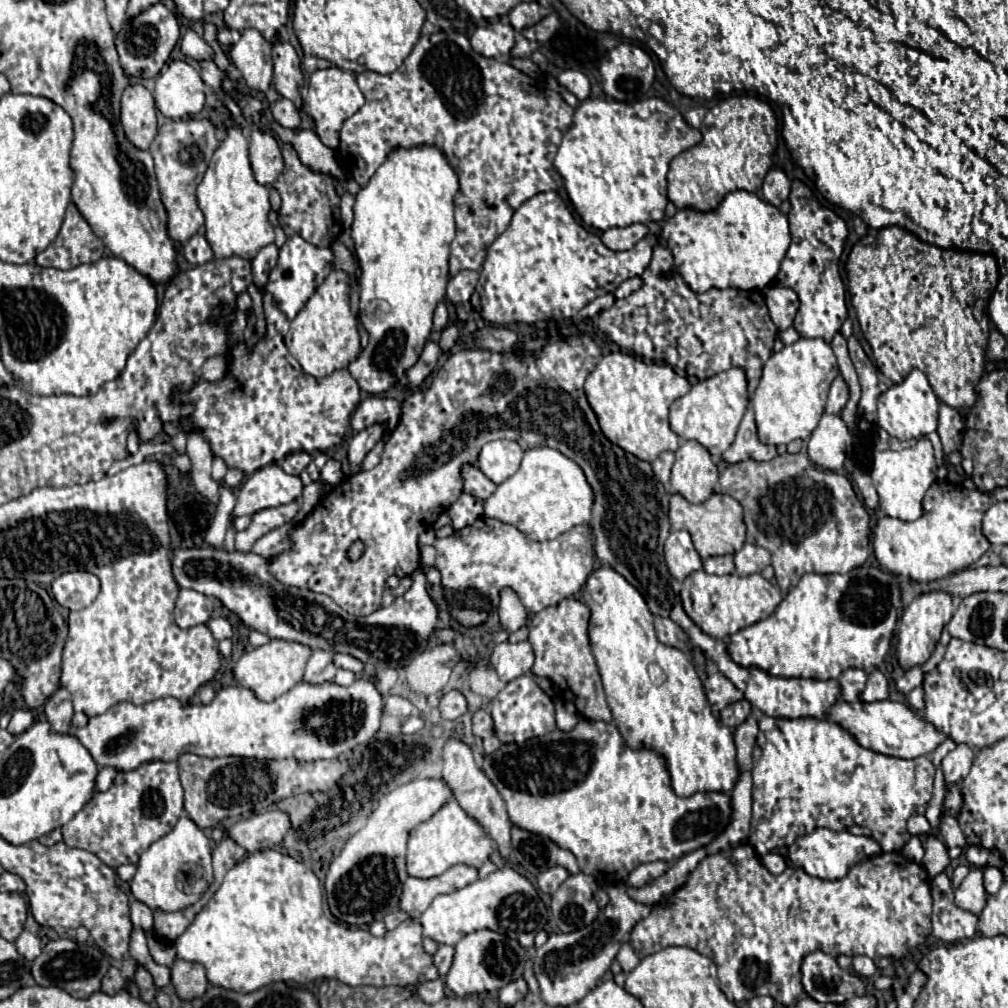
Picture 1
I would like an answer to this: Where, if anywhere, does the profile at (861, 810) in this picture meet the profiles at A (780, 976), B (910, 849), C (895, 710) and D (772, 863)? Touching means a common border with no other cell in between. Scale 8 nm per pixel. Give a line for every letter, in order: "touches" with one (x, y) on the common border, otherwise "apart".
A: touches (754, 848)
B: touches (904, 844)
C: touches (870, 748)
D: touches (770, 852)

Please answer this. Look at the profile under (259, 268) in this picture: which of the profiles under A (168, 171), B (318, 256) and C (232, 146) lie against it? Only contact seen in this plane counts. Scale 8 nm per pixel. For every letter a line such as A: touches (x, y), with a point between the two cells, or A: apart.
A: apart
B: touches (271, 270)
C: touches (261, 249)

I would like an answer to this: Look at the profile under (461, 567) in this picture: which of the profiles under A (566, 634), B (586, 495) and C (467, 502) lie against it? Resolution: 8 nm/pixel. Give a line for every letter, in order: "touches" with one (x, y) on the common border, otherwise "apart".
A: touches (553, 605)
B: touches (528, 536)
C: touches (468, 524)

